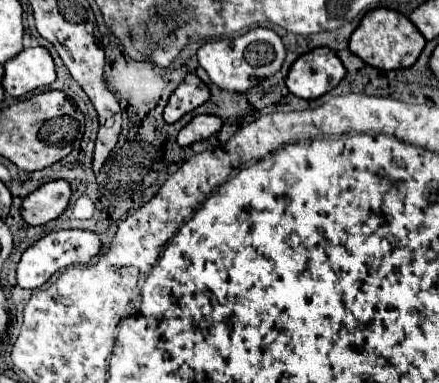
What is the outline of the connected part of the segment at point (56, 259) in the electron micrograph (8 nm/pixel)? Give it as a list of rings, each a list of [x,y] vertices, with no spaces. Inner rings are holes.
[[[71,229],[71,231],[53,231],[37,239],[17,263],[17,285],[23,289],[39,289],[55,271],[75,265],[75,263],[89,263],[101,249],[99,235],[91,231]]]

